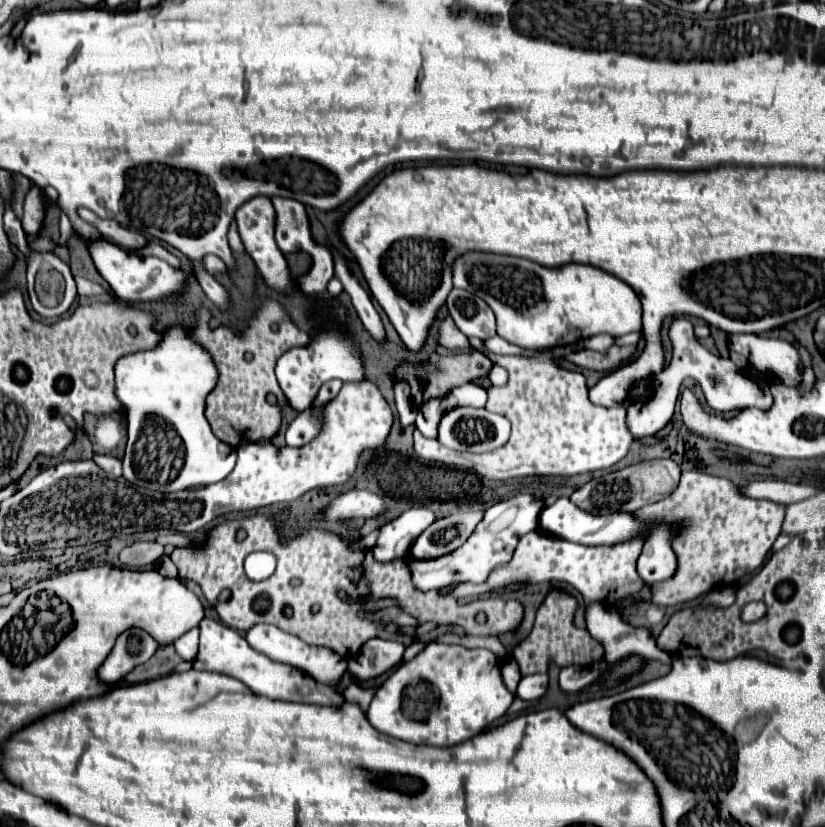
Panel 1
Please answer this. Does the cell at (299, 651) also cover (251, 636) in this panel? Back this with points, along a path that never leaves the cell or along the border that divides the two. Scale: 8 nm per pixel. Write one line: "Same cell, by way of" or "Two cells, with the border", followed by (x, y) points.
Same cell, by way of (275, 647)

